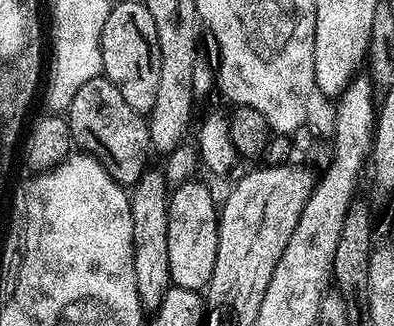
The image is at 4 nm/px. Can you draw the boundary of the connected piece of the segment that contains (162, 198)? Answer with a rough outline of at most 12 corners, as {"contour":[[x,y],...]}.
{"contour":[[146,169],[129,192],[136,289],[158,307],[168,269],[171,184]]}

